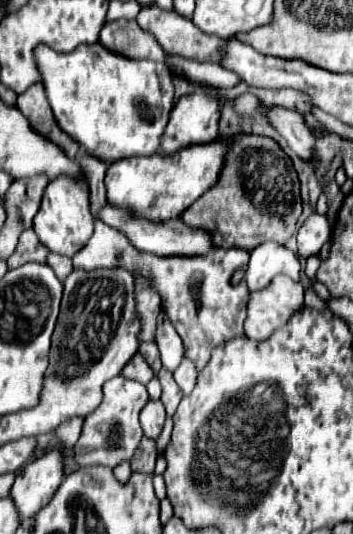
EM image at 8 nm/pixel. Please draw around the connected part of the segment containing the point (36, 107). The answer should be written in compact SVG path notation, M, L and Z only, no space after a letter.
M32 85L32 89L28 89L28 93L22 93L18 97L18 109L22 111L24 117L28 117L30 125L38 133L46 135L56 145L60 145L70 159L76 159L76 153L78 153L80 145L72 137L68 137L68 133L64 133L58 127L58 123L56 123L56 119L52 115L50 103L46 99L44 85Z

